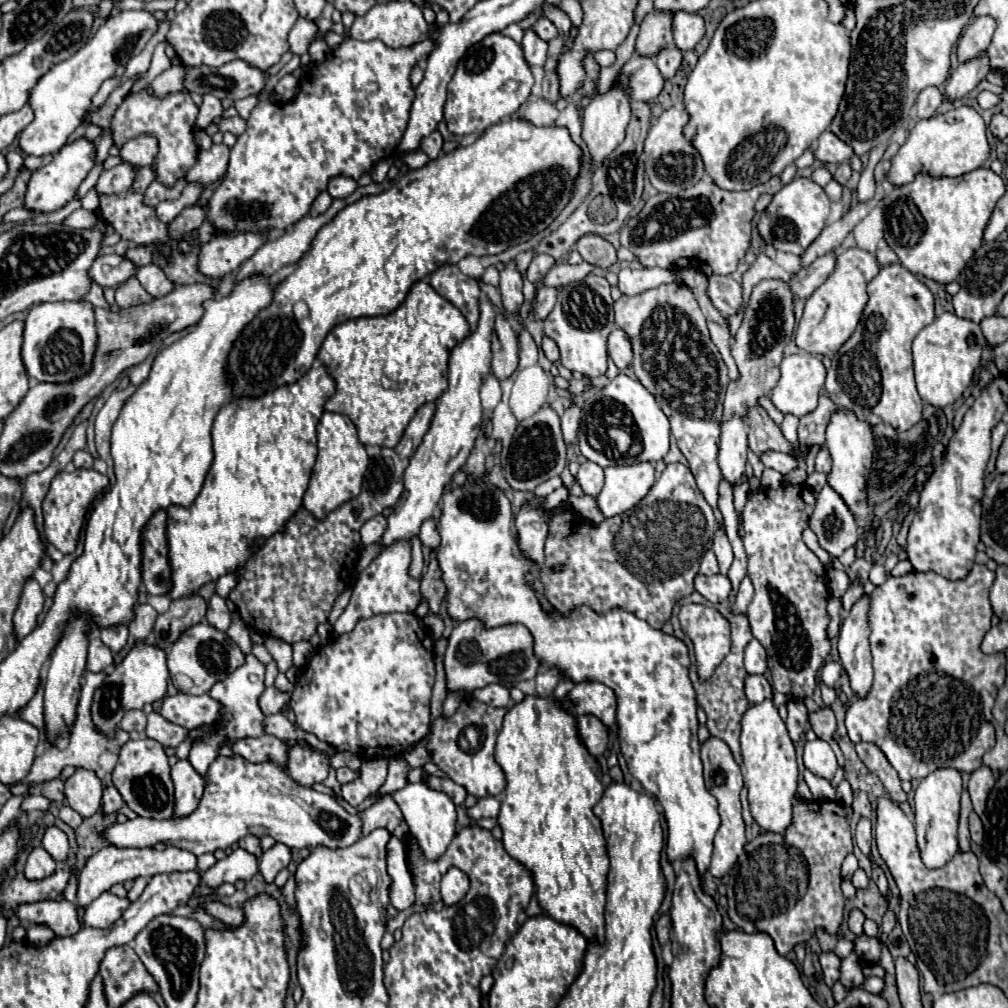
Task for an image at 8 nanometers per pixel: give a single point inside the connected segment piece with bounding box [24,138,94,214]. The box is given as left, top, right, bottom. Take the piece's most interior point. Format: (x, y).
(49, 189)

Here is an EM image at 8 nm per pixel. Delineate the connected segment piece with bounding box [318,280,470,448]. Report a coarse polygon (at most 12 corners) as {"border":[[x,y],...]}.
{"border":[[418,280],[386,316],[348,320],[318,360],[328,412],[394,448],[448,388],[462,312]]}

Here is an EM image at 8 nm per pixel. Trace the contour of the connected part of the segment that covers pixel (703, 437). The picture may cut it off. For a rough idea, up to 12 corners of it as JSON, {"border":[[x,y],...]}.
{"border":[[684,284],[614,304],[714,508],[728,368]]}

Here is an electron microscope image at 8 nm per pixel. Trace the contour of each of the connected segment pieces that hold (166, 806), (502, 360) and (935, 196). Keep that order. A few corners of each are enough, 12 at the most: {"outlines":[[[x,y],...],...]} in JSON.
{"outlines":[[[150,738],[120,748],[112,782],[144,818],[168,820],[174,786]],[[496,314],[492,370],[498,380],[518,366],[516,332]],[[990,168],[884,198],[904,268],[948,284],[1006,192]]]}

